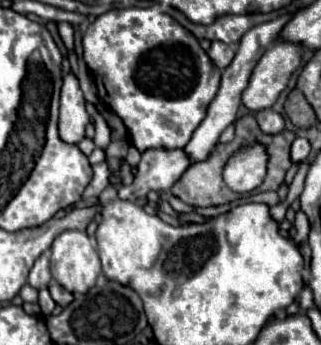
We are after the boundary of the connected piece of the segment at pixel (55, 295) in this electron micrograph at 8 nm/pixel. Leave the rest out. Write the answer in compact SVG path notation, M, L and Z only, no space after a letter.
M51 284L49 286L49 292L51 292L51 298L59 304L59 306L67 306L71 300L73 300L73 294L67 292L63 286L59 284Z

